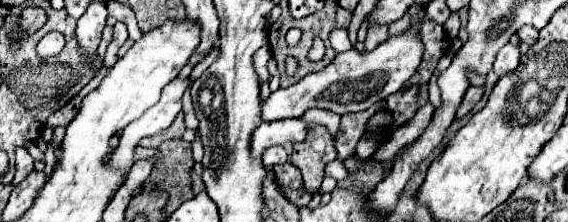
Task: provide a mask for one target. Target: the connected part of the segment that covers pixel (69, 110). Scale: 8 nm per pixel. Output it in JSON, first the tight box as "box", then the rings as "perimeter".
{"box":[46,100,80,126],"perimeter":[[[70,100],[66,106],[58,108],[58,110],[46,120],[46,126],[66,126],[66,124],[76,116],[78,108],[80,108],[80,102]]]}

